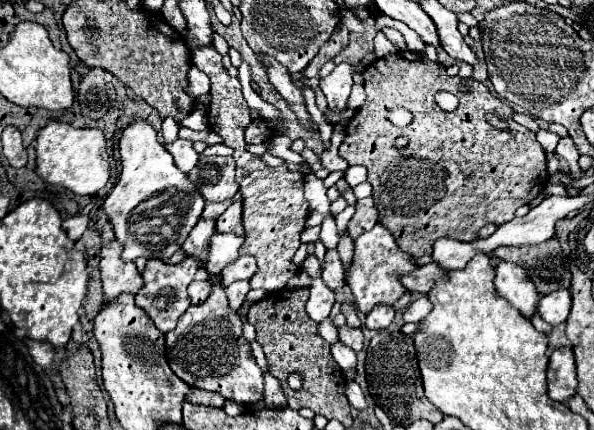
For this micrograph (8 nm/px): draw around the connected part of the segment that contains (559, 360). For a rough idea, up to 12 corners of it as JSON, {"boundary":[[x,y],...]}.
{"boundary":[[571,348],[553,350],[547,394],[567,402],[577,388]]}

